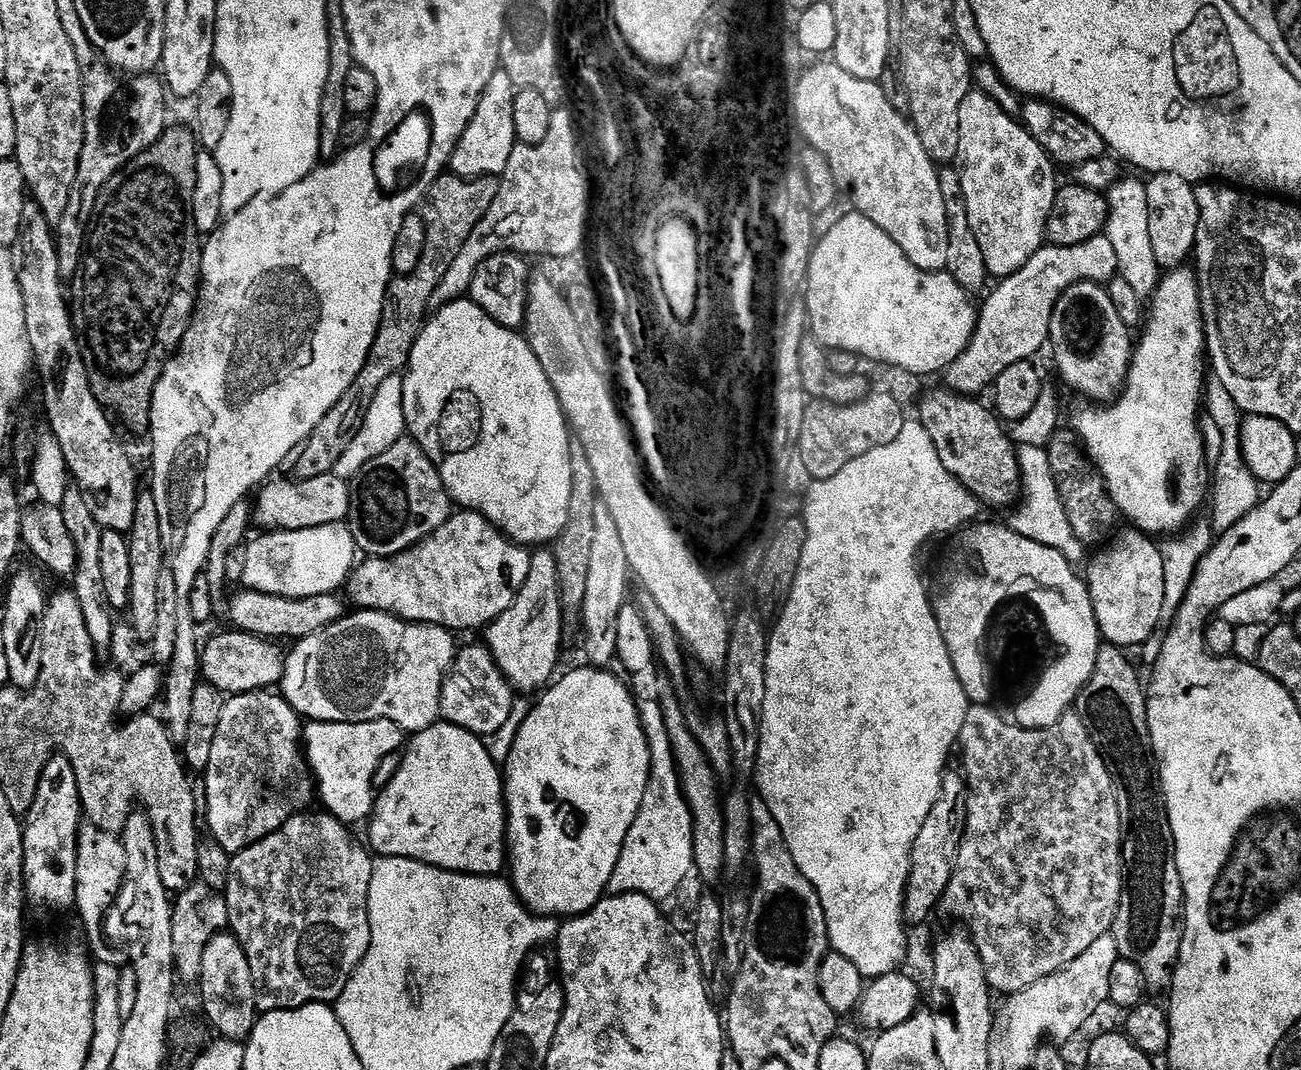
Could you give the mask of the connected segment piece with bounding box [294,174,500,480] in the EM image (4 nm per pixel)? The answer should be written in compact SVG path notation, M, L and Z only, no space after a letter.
M451 174L439 176L434 186L430 186L422 205L422 215L426 222L426 250L422 250L422 262L418 262L418 266L409 276L394 278L389 282L378 334L374 338L374 346L370 346L366 366L362 366L358 378L350 382L350 390L346 390L346 394L342 394L342 398L334 402L330 414L326 414L326 418L322 418L322 422L314 426L314 430L304 441L306 451L295 470L296 480L309 480L335 473L338 458L346 454L362 422L367 420L370 402L376 400L378 390L384 385L386 378L401 375L407 369L414 342L418 342L429 315L430 298L434 298L434 290L438 290L442 277L450 271L450 266L454 266L454 258L462 254L462 246L466 246L466 238L474 234L474 226L478 226L486 210L494 206L494 198L498 198L499 189L500 182L495 176L464 180Z

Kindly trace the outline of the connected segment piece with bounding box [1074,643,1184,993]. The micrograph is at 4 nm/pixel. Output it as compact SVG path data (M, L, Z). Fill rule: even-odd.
M1105 643L1101 647L1098 654L1098 662L1094 666L1094 674L1090 678L1090 682L1086 682L1086 686L1080 691L1074 705L1074 711L1082 718L1082 722L1086 726L1086 730L1091 734L1092 740L1096 747L1099 748L1104 756L1106 766L1112 775L1112 781L1116 787L1116 797L1118 798L1118 814L1122 822L1122 830L1124 831L1124 839L1122 841L1122 855L1124 858L1124 893L1120 899L1118 906L1118 914L1116 921L1112 924L1110 935L1115 938L1116 945L1120 951L1120 959L1134 962L1134 966L1138 966L1138 970L1142 970L1142 978L1144 979L1145 989L1149 993L1164 992L1167 993L1172 986L1172 974L1176 971L1176 964L1180 960L1180 947L1182 946L1182 938L1184 937L1184 887L1182 886L1182 878L1178 874L1178 862L1176 861L1176 843L1172 840L1172 827L1170 826L1170 818L1168 817L1168 807L1164 804L1164 798L1160 787L1160 770L1156 763L1156 751L1152 745L1150 738L1150 726L1148 725L1148 697L1146 695L1145 685L1140 684L1140 676L1136 673L1136 668L1127 660L1125 649L1116 647L1115 644Z

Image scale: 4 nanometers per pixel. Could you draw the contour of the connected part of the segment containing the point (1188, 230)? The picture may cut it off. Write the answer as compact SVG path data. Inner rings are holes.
M1155 173L1146 184L1146 206L1150 206L1150 242L1161 269L1171 270L1187 265L1196 251L1200 217L1193 181L1178 178L1178 174Z

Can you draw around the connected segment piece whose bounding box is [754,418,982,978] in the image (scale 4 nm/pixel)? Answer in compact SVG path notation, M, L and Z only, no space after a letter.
M916 418L905 419L894 442L878 446L878 450L870 450L870 454L862 454L862 458L854 458L854 462L842 466L834 478L813 480L802 501L806 546L802 550L802 562L798 566L798 578L794 578L790 598L779 609L780 621L776 629L771 629L768 638L766 706L762 714L760 753L756 759L754 779L760 783L759 795L768 803L770 814L774 814L778 826L782 826L782 838L790 854L794 854L798 870L802 870L822 902L831 951L854 962L864 977L875 978L897 971L908 956L909 929L904 919L904 895L914 838L918 838L922 822L926 822L930 810L934 810L934 802L938 802L940 784L949 767L948 755L952 748L954 752L957 747L962 722L970 707L968 696L962 690L962 682L958 682L958 674L954 674L954 662L950 662L950 650L946 650L942 630L938 630L929 589L928 592L924 589L924 580L916 569L916 555L931 536L940 536L943 532L955 534L969 522L975 521L979 517L976 515L982 511L982 505L973 492L968 492L966 486L962 486L962 482L958 482L958 478L954 478L954 474L942 466L942 458L938 458L938 450L934 450L934 442L930 434L926 434L926 426L922 426Z

